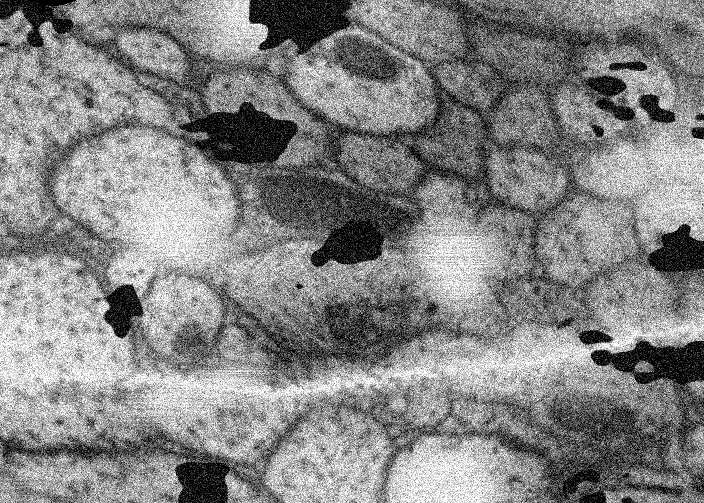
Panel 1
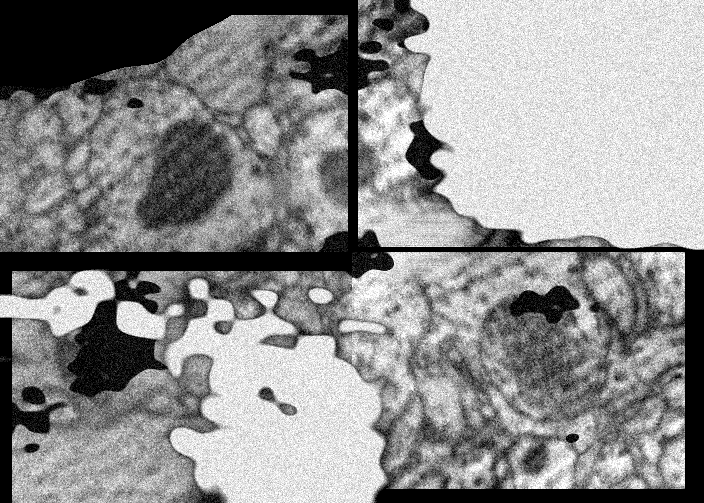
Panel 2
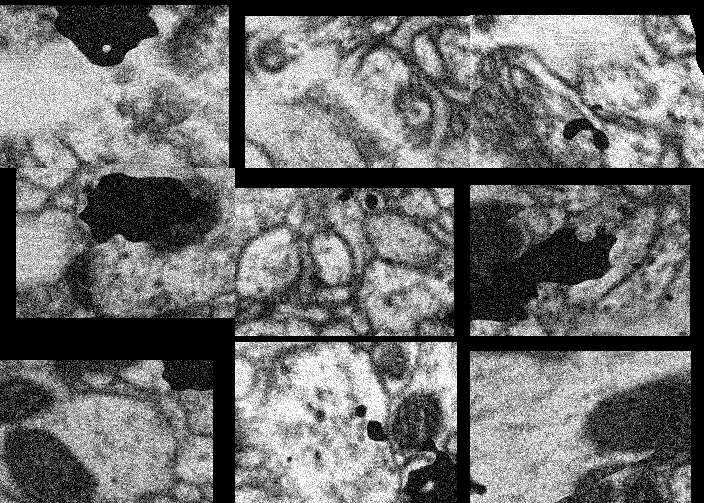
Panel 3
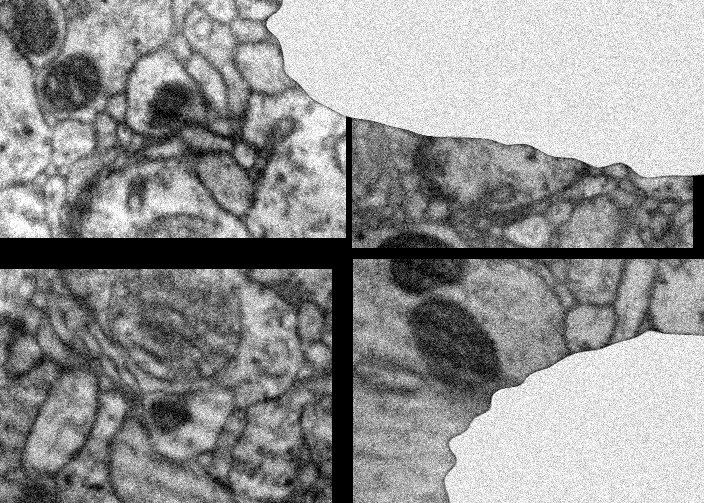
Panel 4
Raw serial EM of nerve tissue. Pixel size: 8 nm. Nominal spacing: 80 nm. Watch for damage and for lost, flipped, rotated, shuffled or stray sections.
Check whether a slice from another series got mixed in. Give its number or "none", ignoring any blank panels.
1

